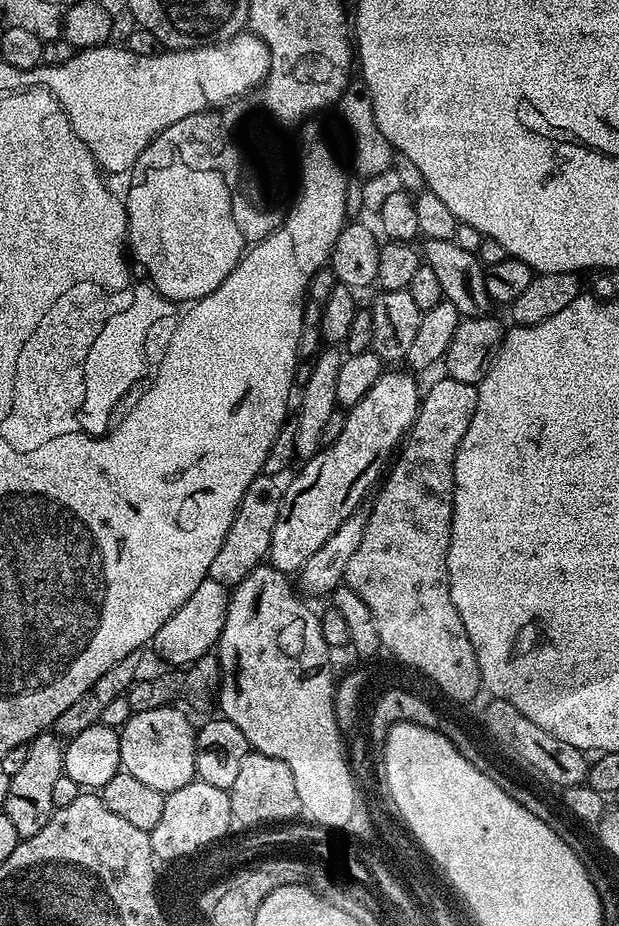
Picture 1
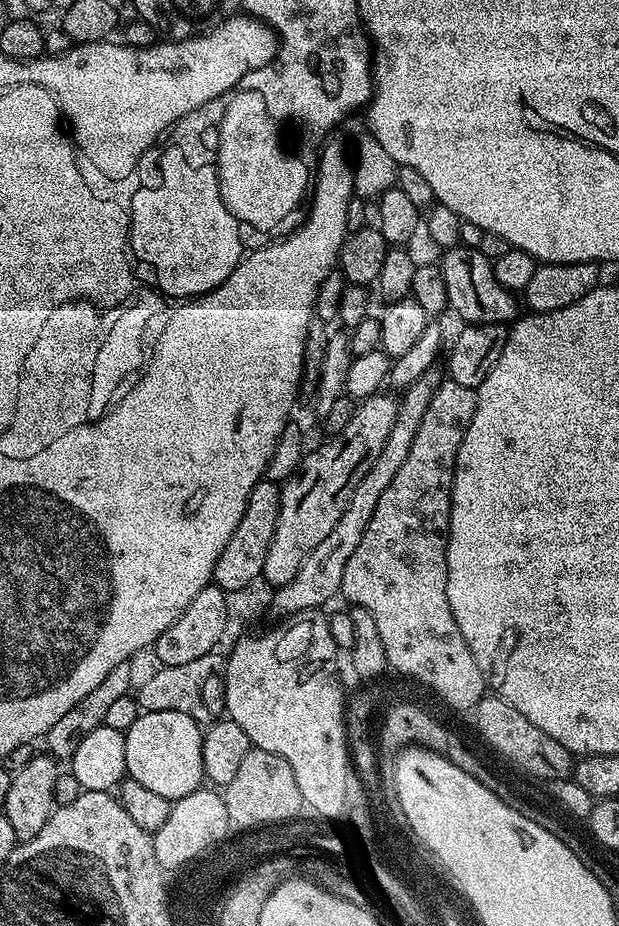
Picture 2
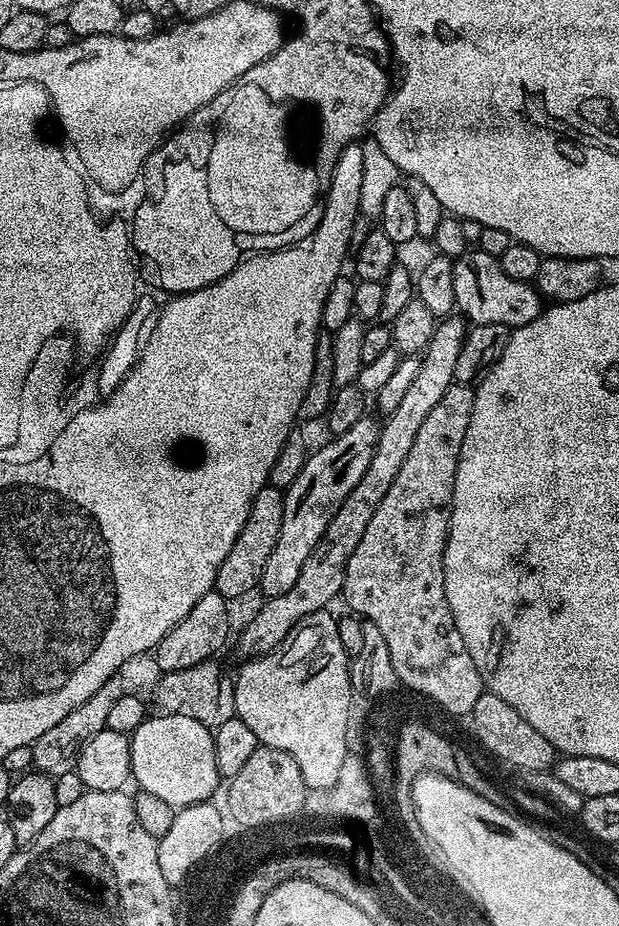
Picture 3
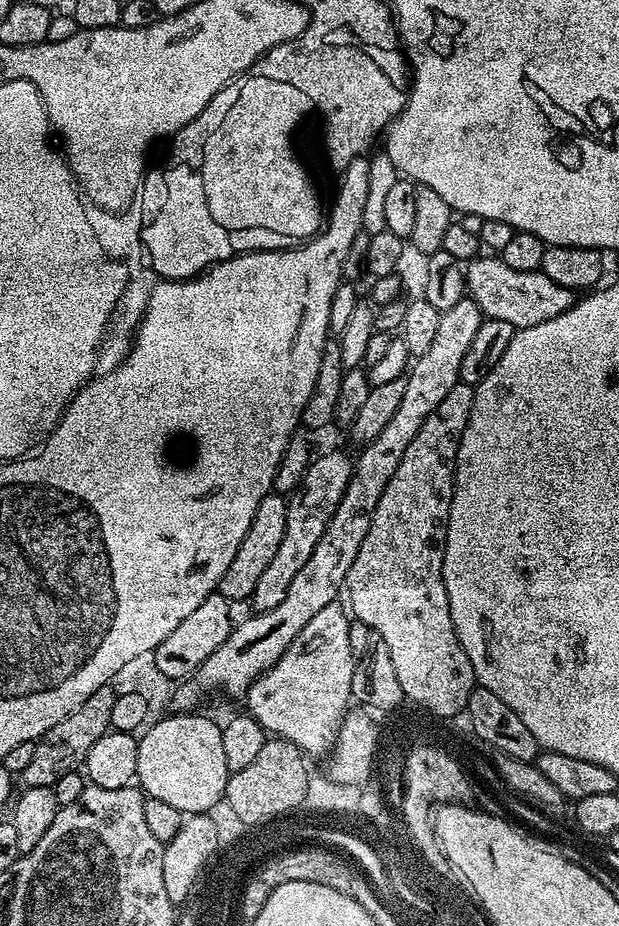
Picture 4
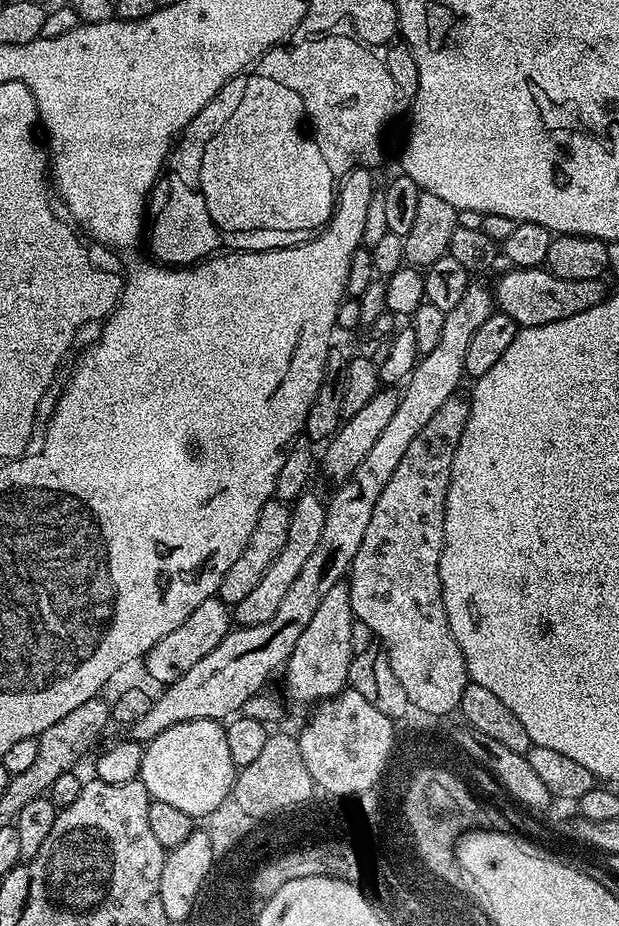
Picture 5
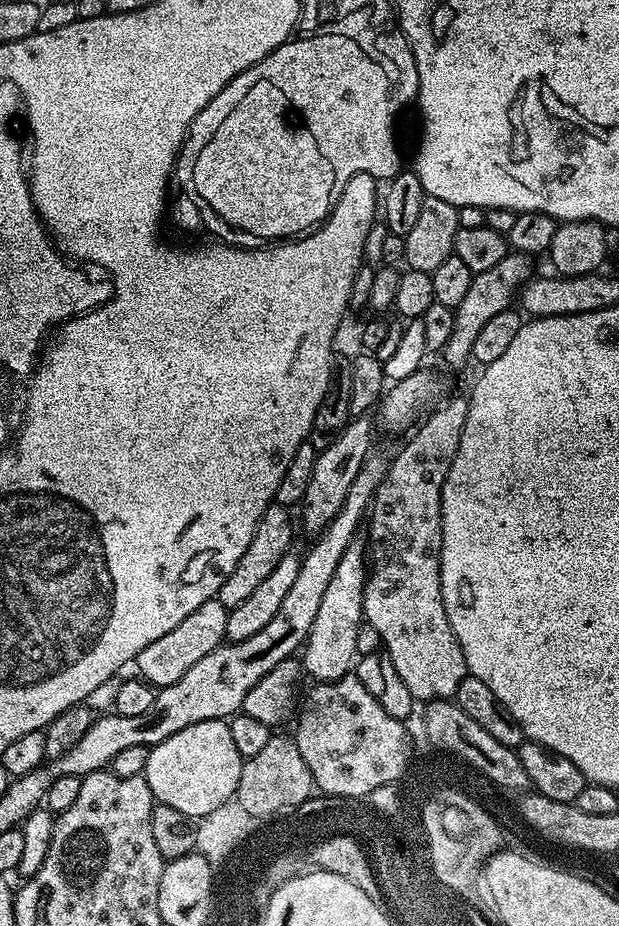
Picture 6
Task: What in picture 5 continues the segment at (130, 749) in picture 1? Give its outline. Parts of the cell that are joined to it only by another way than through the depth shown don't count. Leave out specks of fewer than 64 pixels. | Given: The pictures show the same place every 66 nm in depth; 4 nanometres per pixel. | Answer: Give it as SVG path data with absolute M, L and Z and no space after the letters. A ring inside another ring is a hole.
M191 720L170 726L170 730L162 730L158 738L147 741L138 778L146 786L152 800L161 800L175 806L177 810L186 810L186 814L193 818L207 818L212 812L219 812L225 807L232 795L232 784L236 780L237 771L226 743L225 725L219 720Z

